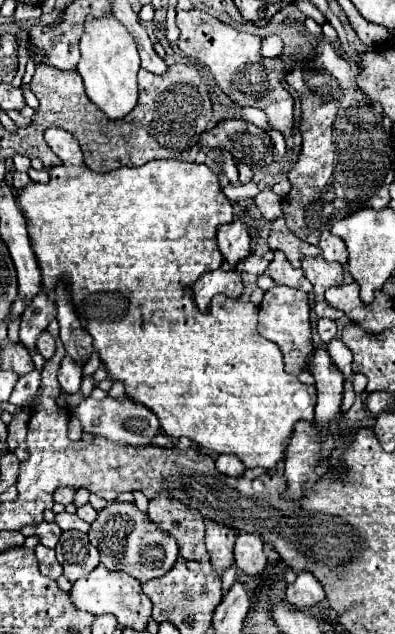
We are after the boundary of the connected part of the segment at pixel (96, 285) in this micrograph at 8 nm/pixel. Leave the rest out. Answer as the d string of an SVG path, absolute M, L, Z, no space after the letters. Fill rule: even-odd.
M49 128L45 132L45 142L49 144L49 148L53 152L59 152L59 158L63 164L49 168L49 182L47 184L31 182L17 196L17 202L21 204L23 216L27 218L27 228L29 228L33 252L35 252L37 262L39 262L41 286L47 292L51 292L54 291L58 282L63 281L67 284L73 310L79 316L83 328L93 336L95 350L97 350L101 364L105 366L109 378L123 382L125 394L133 402L139 402L141 406L155 412L155 416L159 418L159 424L167 436L171 436L171 438L185 436L189 440L195 440L199 446L213 450L217 454L235 454L247 468L259 466L265 470L273 470L275 464L283 456L287 440L293 432L293 424L301 418L313 422L313 410L315 410L317 396L315 396L315 386L305 386L297 380L297 376L291 376L285 372L279 346L265 340L263 336L259 336L259 332L257 332L257 306L255 304L241 302L241 300L217 300L217 304L211 304L209 312L199 312L195 302L193 302L191 288L193 288L195 280L207 270L217 270L223 262L223 256L217 248L217 238L215 238L217 226L229 224L233 220L231 202L221 194L217 176L205 164L179 162L179 160L151 160L139 168L119 168L119 170L113 170L107 174L97 174L83 164L79 142L69 132L59 130L59 128Z

